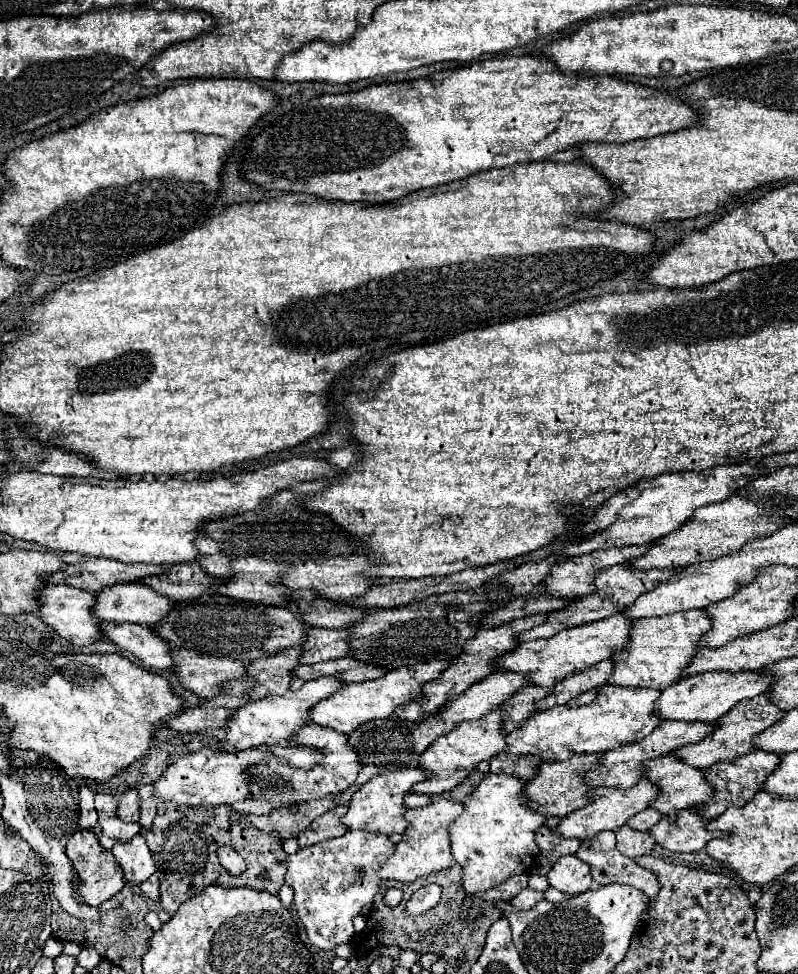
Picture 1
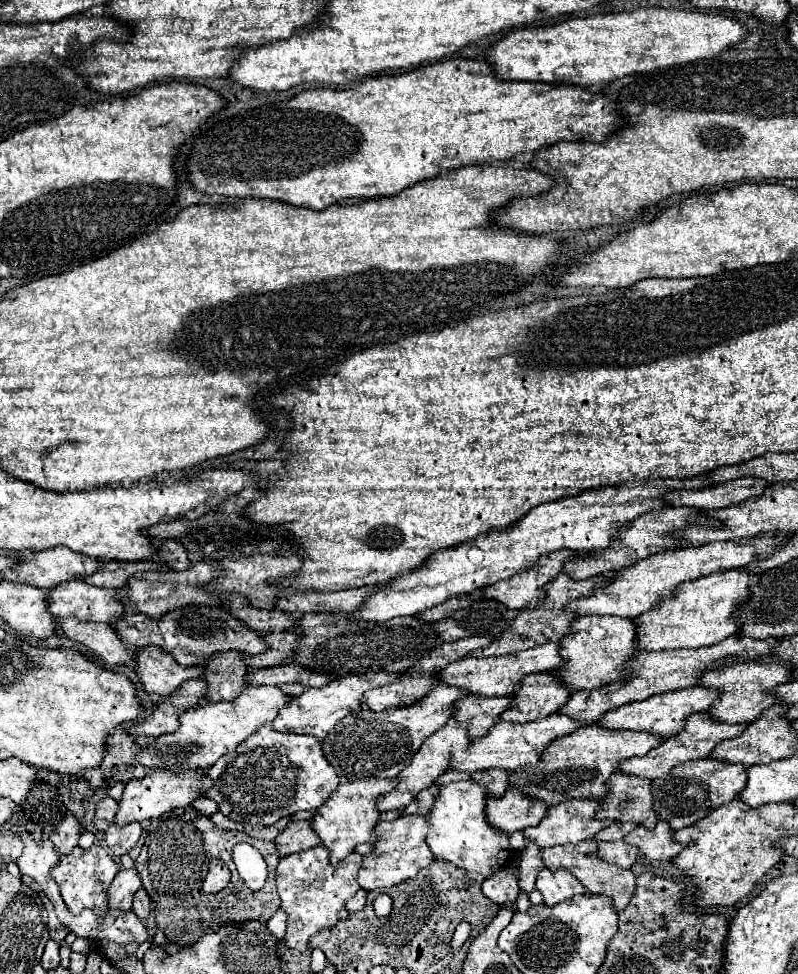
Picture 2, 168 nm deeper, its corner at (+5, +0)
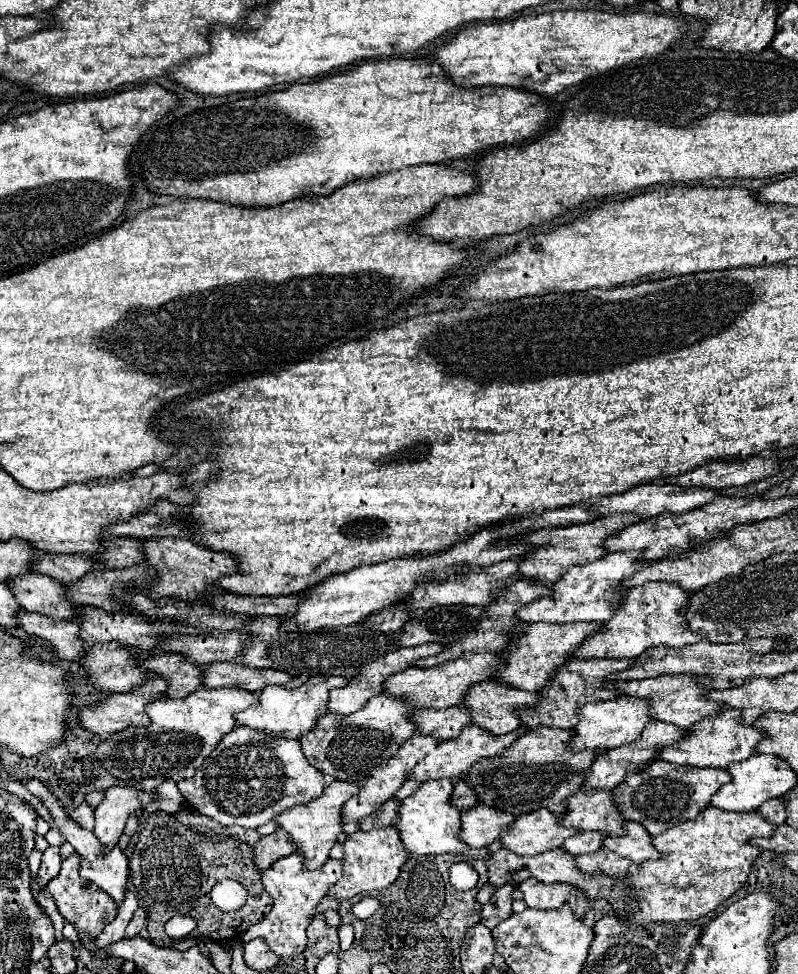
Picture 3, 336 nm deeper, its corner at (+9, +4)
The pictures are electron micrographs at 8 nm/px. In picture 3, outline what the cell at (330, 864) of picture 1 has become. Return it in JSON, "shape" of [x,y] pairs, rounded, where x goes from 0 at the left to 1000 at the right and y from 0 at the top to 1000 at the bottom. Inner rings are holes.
{"shape":[[[365,876],[350,884],[345,884],[330,898],[330,913],[335,913],[335,917],[342,923],[342,933],[337,935],[337,939],[320,948],[315,954],[307,956],[307,960],[302,962],[307,968],[327,962],[332,964],[335,972],[347,980],[347,983],[370,983],[375,978],[380,978],[380,968],[382,968],[382,952],[387,950],[387,937],[400,929],[400,925],[410,919],[410,913],[415,909],[420,909],[420,905],[425,905],[427,900],[427,884],[410,884],[402,892],[395,894],[385,894],[377,890],[380,888],[380,880],[375,880],[375,876]]]}

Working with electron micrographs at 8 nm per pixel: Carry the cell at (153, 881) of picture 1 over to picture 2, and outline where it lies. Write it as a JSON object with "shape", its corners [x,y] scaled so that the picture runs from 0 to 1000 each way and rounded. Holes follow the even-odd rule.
{"shape":[[[177,911],[169,919],[167,919],[167,937],[177,944],[187,941],[187,935],[189,935],[189,925],[187,925],[187,919],[184,915]]]}

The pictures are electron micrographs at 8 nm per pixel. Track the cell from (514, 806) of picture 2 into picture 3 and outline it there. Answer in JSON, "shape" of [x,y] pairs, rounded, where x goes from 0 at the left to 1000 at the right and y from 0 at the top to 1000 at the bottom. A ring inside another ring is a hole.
{"shape":[[[605,824],[578,833],[578,853],[575,861],[588,870],[610,870],[615,868],[630,853],[640,849],[645,839],[640,835],[625,835]]]}

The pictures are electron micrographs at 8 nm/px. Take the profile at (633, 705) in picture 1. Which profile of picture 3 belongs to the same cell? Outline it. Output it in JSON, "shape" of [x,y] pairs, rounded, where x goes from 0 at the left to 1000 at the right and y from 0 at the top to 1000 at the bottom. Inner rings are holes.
{"shape":[[[583,744],[575,757],[553,761],[538,775],[525,779],[523,785],[510,794],[510,800],[520,800],[525,804],[533,804],[533,802],[555,800],[555,798],[560,798],[560,800],[580,798],[580,792],[585,792],[603,777],[625,777],[625,773],[630,773],[630,769],[635,769],[635,765],[640,765],[645,761],[645,757],[650,757],[650,753],[653,751],[633,753],[633,755],[625,755],[625,757],[615,757],[615,753],[605,753],[605,748],[600,748],[598,744]]]}

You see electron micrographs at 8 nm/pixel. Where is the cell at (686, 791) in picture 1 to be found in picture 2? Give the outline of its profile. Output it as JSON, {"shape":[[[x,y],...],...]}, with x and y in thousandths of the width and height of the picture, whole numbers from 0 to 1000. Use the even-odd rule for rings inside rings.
{"shape":[[[786,794],[766,796],[766,810],[758,816],[753,833],[746,839],[758,839],[768,843],[796,843],[811,847],[813,851],[823,847],[826,837],[818,829],[816,800],[806,800]]]}

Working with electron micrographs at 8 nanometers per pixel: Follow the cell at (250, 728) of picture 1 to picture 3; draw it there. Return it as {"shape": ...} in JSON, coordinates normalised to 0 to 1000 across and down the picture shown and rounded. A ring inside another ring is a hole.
{"shape":[[[249,707],[232,718],[199,718],[184,724],[184,746],[162,744],[132,759],[122,769],[122,783],[162,808],[192,812],[204,802],[239,800],[252,781],[294,746],[292,734],[320,722],[322,711],[305,707]]]}

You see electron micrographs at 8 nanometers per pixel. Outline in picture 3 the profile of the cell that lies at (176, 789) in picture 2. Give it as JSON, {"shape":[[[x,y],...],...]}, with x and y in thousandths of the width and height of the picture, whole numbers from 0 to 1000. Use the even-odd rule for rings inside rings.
{"shape":[[[139,808],[134,810],[129,822],[117,829],[119,837],[119,859],[132,872],[142,872],[157,851],[159,839],[169,833],[179,833],[182,826],[194,818],[194,814],[174,812],[167,808]]]}

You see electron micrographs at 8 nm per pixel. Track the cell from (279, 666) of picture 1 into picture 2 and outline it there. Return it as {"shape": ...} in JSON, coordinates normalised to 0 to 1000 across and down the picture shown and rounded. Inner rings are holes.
{"shape":[[[284,668],[279,672],[269,672],[257,685],[259,685],[259,695],[254,695],[262,701],[262,709],[259,709],[259,718],[264,720],[292,720],[307,705],[312,705],[310,693],[312,693],[312,685],[307,683],[307,670],[299,668]]]}

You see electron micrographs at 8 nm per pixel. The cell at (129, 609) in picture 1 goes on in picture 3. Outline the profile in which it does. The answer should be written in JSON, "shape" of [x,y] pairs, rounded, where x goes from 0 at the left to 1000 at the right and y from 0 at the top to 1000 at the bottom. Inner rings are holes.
{"shape":[[[29,588],[11,594],[9,603],[31,627],[44,627],[71,638],[94,636],[94,621],[81,613],[81,601],[59,590]]]}

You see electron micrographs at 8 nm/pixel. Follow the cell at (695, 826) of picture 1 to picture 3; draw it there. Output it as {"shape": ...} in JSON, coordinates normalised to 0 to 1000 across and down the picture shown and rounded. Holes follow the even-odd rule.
{"shape":[[[786,845],[778,859],[758,859],[756,870],[791,882],[793,886],[806,886],[811,882],[826,882],[826,874],[816,868],[813,855],[801,845]]]}

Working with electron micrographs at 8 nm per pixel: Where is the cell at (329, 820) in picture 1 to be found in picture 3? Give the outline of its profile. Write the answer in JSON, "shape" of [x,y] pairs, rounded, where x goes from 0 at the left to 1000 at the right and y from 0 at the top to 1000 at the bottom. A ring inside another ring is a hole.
{"shape":[[[345,853],[335,859],[327,859],[317,868],[317,886],[322,894],[330,896],[332,892],[337,892],[340,886],[345,886],[352,880],[360,880],[365,874],[370,874],[370,870],[365,870],[365,863],[360,863],[360,857],[355,857],[355,853]]]}

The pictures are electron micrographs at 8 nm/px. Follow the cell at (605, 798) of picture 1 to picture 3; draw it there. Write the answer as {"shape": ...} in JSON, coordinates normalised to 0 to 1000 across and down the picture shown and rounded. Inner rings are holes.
{"shape":[[[673,831],[660,837],[653,837],[643,843],[635,855],[628,855],[625,863],[633,872],[648,878],[670,878],[698,872],[708,861],[726,855],[716,849],[701,847],[703,839],[695,839],[685,831]]]}

